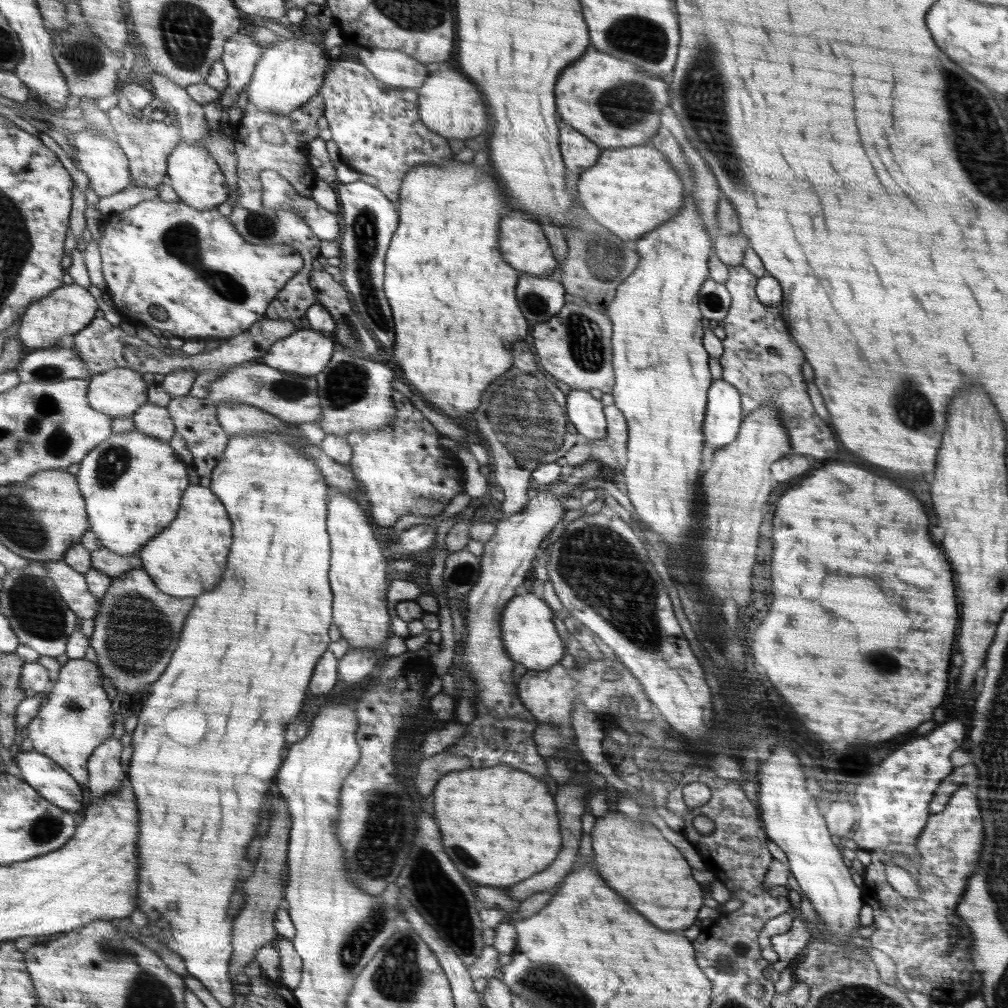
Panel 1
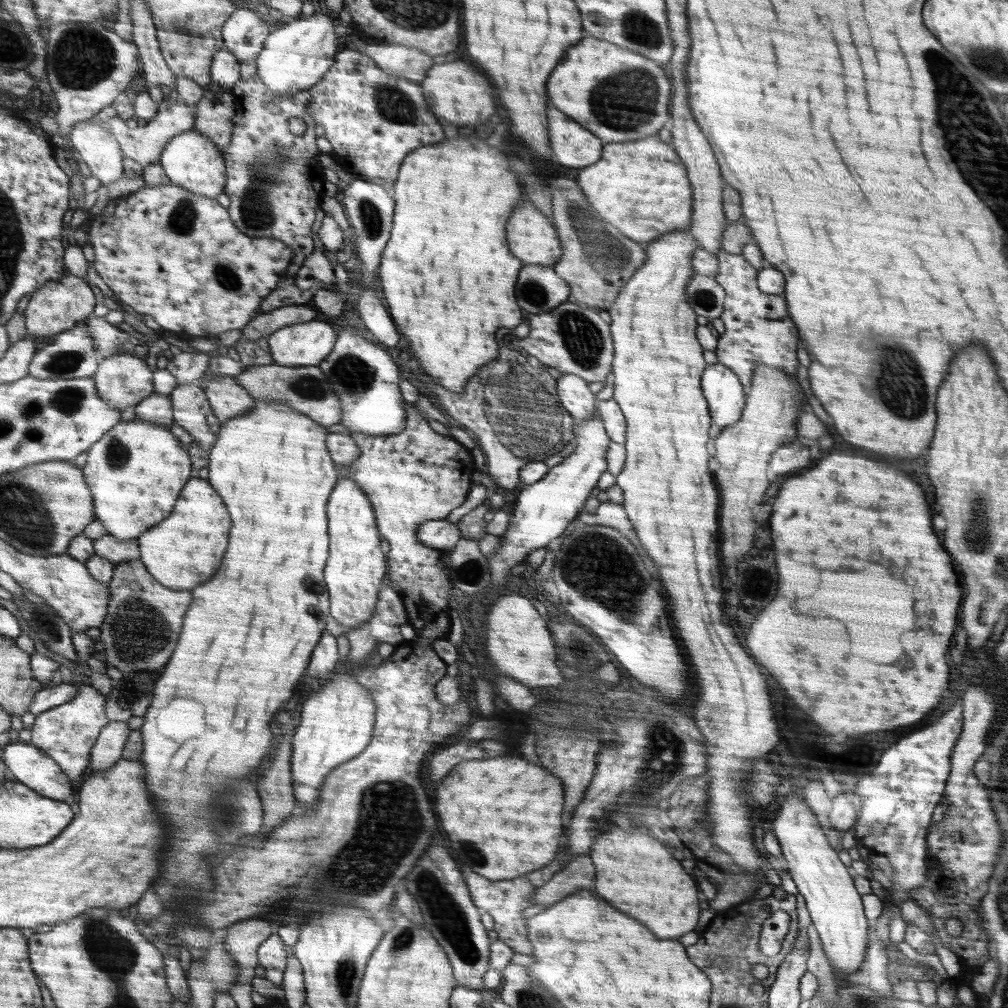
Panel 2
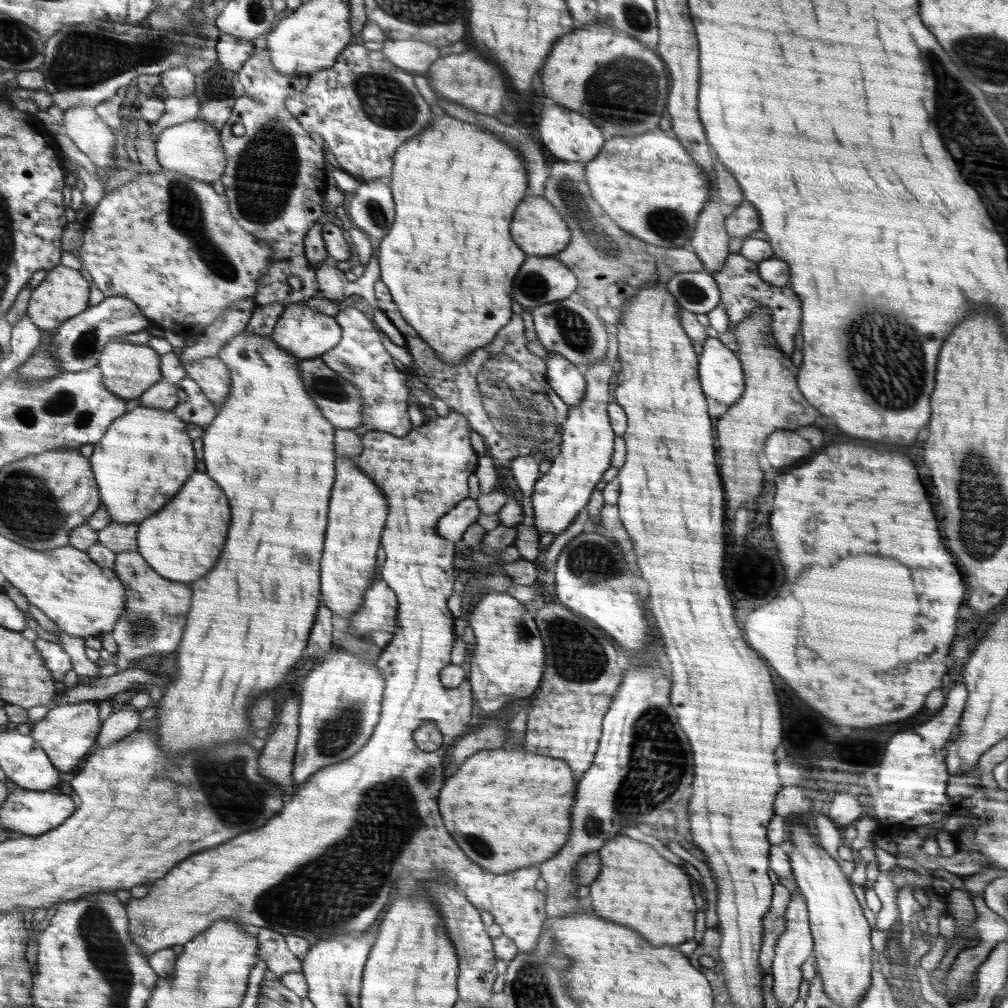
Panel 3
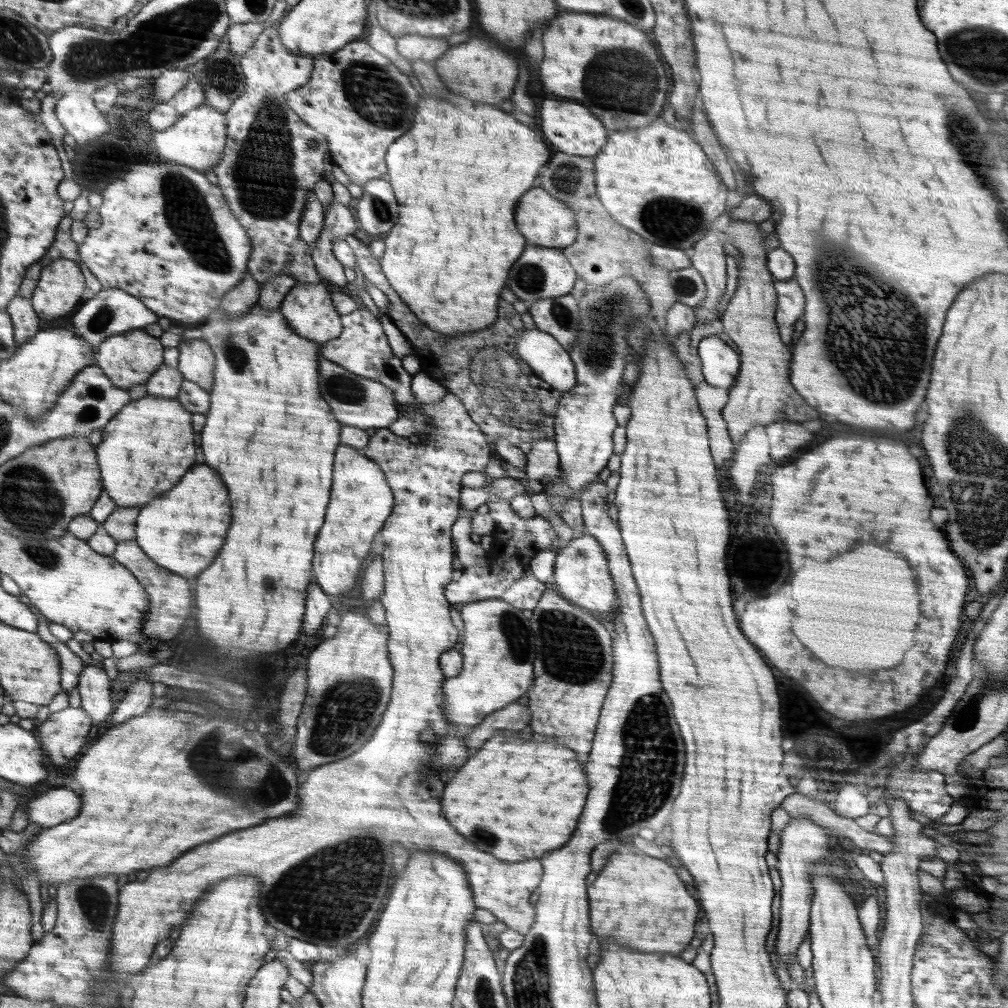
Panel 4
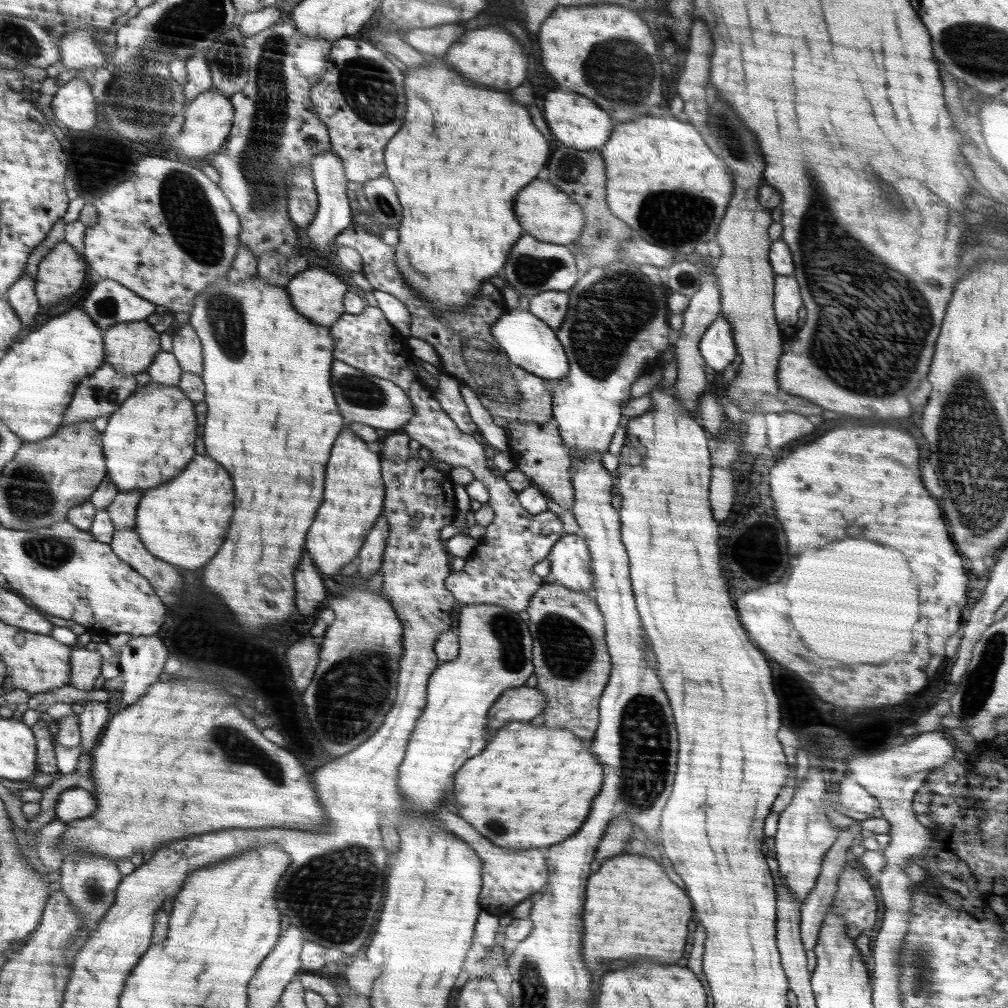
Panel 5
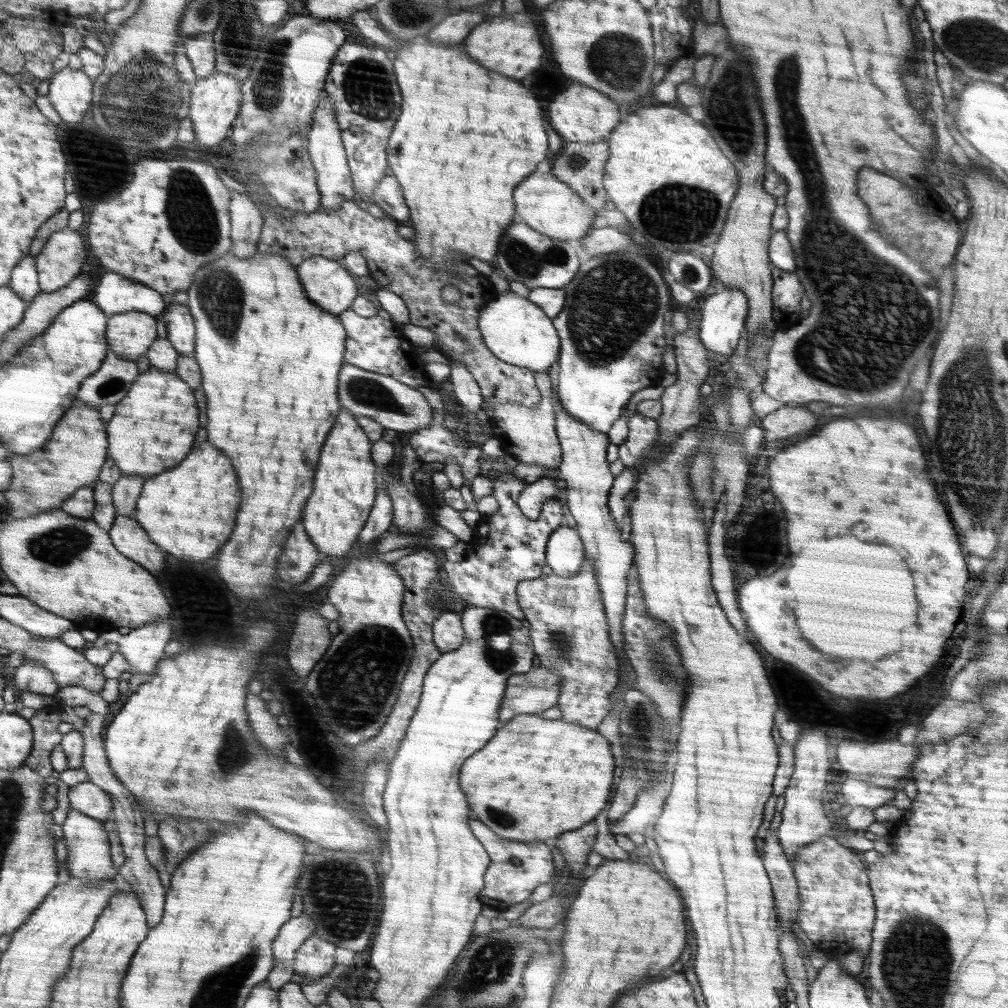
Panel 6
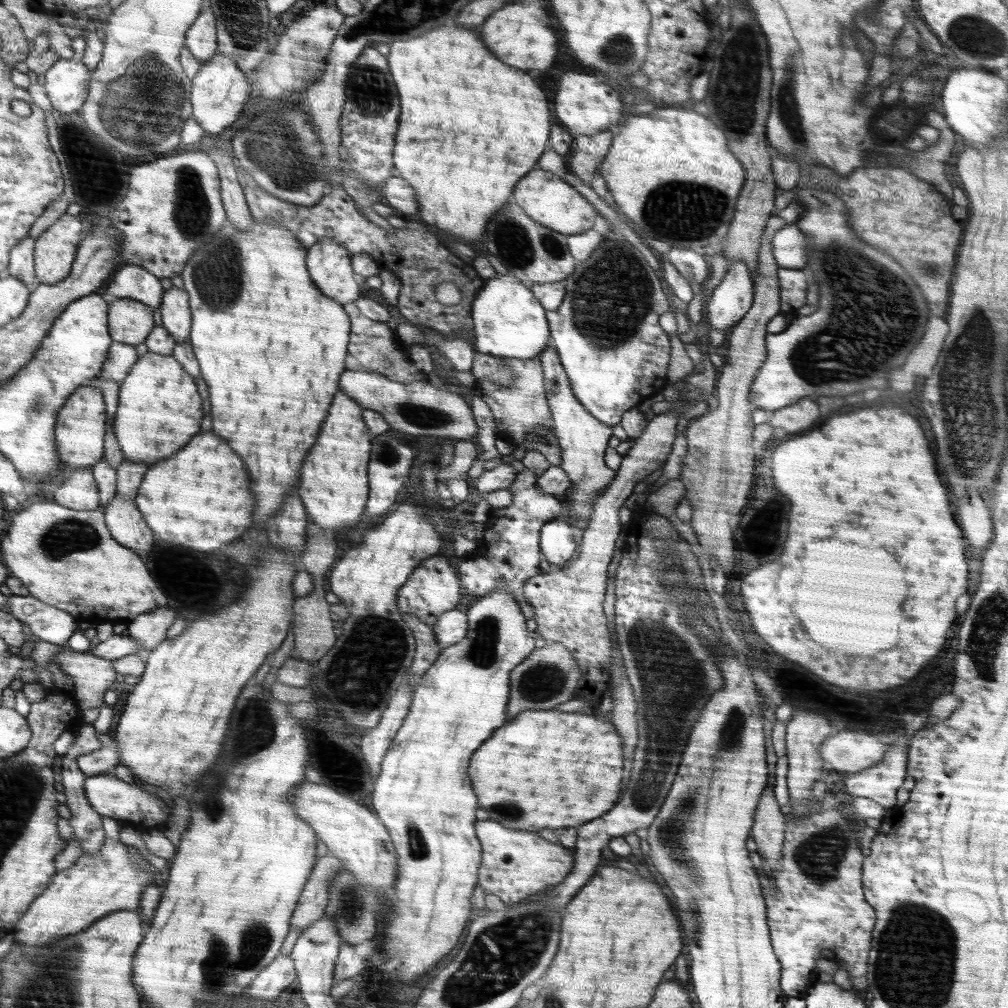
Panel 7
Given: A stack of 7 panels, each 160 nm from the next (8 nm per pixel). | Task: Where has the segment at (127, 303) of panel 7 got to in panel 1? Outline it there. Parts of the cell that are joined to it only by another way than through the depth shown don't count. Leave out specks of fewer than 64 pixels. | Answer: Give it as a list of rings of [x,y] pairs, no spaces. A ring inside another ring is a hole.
[[[115,368],[89,378],[88,402],[92,408],[116,418],[132,416],[146,404],[146,384],[132,368]]]

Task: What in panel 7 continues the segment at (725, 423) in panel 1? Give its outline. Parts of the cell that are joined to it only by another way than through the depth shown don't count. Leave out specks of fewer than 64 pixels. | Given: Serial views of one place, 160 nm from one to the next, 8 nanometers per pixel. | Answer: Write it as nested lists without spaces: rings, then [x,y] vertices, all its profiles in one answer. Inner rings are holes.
[[[741,260],[733,262],[722,282],[715,286],[707,300],[704,313],[709,327],[725,330],[729,335],[755,302],[754,294],[755,281],[747,264]]]

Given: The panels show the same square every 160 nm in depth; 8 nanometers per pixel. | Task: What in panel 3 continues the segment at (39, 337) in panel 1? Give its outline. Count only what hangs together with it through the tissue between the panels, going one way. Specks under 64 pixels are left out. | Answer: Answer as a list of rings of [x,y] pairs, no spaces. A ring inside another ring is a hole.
[[[62,264],[46,272],[45,279],[32,289],[27,306],[27,315],[38,328],[57,329],[73,316],[87,310],[88,282],[82,278],[80,271]]]

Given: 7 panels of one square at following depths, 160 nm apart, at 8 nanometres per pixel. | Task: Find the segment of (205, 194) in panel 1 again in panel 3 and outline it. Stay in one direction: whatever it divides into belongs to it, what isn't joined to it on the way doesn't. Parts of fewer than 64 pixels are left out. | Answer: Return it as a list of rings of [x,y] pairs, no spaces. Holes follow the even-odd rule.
[[[198,118],[164,129],[156,140],[155,152],[162,168],[198,181],[213,184],[226,172],[227,157],[223,152],[222,133]]]

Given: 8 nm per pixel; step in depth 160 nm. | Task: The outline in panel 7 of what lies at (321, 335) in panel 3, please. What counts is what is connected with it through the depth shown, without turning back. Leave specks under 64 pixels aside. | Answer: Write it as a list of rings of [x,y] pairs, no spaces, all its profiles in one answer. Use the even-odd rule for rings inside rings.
[[[333,238],[320,240],[307,252],[307,269],[312,274],[312,280],[320,284],[320,292],[326,292],[326,296],[344,305],[357,301],[360,296],[352,258],[352,253]]]

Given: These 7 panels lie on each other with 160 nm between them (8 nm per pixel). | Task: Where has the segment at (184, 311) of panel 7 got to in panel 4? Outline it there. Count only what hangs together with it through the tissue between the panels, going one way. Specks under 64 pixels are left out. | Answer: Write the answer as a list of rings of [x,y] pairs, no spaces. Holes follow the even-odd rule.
[[[202,339],[185,340],[177,346],[179,350],[178,370],[184,379],[195,382],[208,393],[215,384],[216,356],[211,345]]]

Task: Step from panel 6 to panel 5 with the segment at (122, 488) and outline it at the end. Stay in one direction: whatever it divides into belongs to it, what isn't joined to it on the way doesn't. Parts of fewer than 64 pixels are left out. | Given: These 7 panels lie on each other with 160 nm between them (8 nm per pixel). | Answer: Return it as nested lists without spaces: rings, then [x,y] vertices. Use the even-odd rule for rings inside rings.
[[[142,490],[119,491],[114,500],[107,506],[106,509],[114,523],[115,530],[135,528],[143,493]]]

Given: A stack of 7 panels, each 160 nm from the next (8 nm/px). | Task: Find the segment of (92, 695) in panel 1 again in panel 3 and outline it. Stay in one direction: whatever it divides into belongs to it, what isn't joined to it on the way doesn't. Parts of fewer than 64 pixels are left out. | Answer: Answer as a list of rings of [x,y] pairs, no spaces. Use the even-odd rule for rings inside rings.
[[[85,701],[52,707],[41,721],[31,725],[29,736],[38,740],[52,759],[52,764],[66,773],[74,766],[81,766],[86,756],[96,747],[98,732],[101,732],[98,706],[96,702]]]

